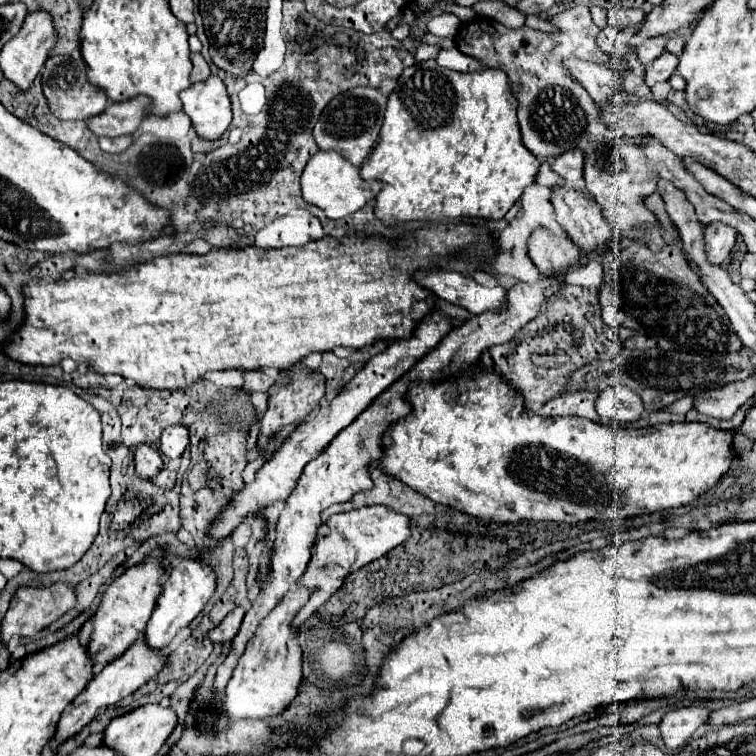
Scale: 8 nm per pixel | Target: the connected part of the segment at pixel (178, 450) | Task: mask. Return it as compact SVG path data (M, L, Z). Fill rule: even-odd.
M170 425L162 431L160 449L168 459L180 457L188 447L188 429L184 425Z

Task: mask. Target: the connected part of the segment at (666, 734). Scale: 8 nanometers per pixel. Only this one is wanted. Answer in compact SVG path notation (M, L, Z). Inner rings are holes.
M696 705L676 707L668 711L660 721L660 731L666 747L668 749L682 747L694 735L694 731L708 721L708 717L710 717L710 709Z

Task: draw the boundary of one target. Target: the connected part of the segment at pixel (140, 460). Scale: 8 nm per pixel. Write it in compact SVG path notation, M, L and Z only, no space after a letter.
M138 445L134 453L134 463L136 463L136 473L142 479L154 479L162 471L162 457L158 449L150 445Z

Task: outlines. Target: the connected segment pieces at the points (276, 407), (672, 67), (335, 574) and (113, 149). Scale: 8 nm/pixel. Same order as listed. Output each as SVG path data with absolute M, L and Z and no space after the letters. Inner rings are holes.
M296 363L294 367L286 369L284 373L288 373L292 377L292 381L290 381L290 385L282 387L274 397L268 399L268 409L262 415L260 427L258 427L258 449L264 455L268 453L268 445L270 445L270 441L274 441L278 431L282 431L286 425L300 425L302 421L308 419L308 415L316 407L320 407L320 399L324 399L324 391L326 391L326 381L318 371L306 371Z
M664 51L648 69L646 69L646 85L652 87L658 81L668 81L672 77L672 73L676 71L678 65L678 57Z
M374 505L374 507L362 507L356 511L348 513L338 513L332 515L326 521L326 535L318 535L314 545L312 545L312 557L308 563L306 573L298 579L298 587L310 589L310 599L306 605L296 613L292 621L292 629L296 631L308 617L312 617L320 605L324 605L342 585L344 577L350 575L352 571L358 571L360 567L368 565L374 559L380 559L386 555L390 549L400 545L410 537L410 527L408 527L408 517L402 513L394 513L392 509L386 509L384 505Z
M100 137L100 147L108 153L122 153L132 145L132 137Z

